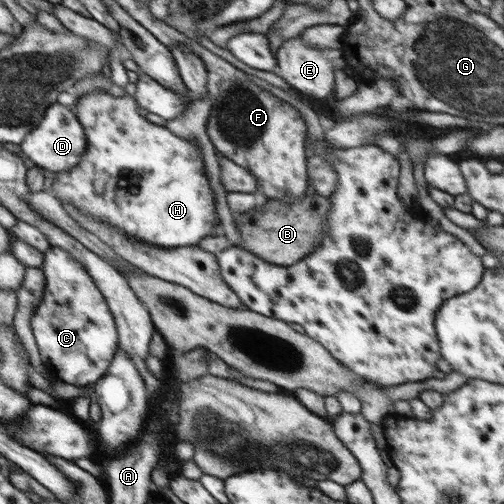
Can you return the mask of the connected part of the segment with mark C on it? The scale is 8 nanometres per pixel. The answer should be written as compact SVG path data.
M51 246L43 267L45 291L31 318L41 360L55 380L79 387L95 383L110 366L119 348L117 326L100 289L89 272L69 252Z

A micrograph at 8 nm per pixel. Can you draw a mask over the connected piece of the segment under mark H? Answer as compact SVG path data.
M92 92L92 94L86 94L86 96L79 98L78 104L76 104L76 112L78 113L78 121L81 122L84 133L86 133L87 145L81 161L73 169L59 172L57 173L57 178L53 178L52 189L54 189L54 195L59 201L74 205L76 209L87 214L87 216L91 216L95 218L95 220L103 220L103 222L115 226L118 230L125 232L128 236L133 236L133 238L140 242L145 242L146 244L160 248L196 246L202 238L212 234L214 224L218 221L218 216L215 211L215 196L208 182L208 177L206 177L206 169L202 155L197 153L195 146L191 144L190 141L182 140L182 138L176 137L176 135L170 132L168 128L165 128L165 126L157 126L140 116L134 104L134 98L131 96L120 96L120 98L116 98L116 96L110 96L107 92Z

